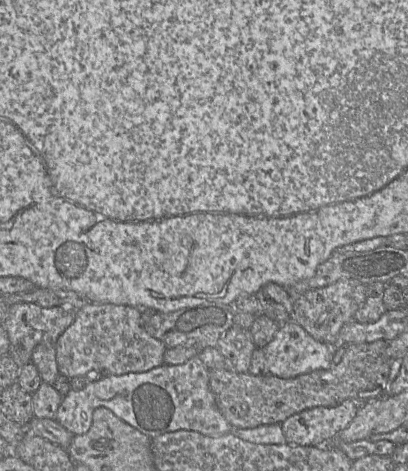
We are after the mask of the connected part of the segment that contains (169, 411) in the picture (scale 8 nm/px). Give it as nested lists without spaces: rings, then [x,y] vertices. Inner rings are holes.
[[[198,355],[183,364],[162,364],[146,372],[98,375],[85,388],[71,389],[63,397],[55,420],[74,436],[82,435],[90,429],[93,412],[99,407],[109,409],[150,438],[177,430],[220,437],[233,430],[217,406],[209,385],[209,369]]]

